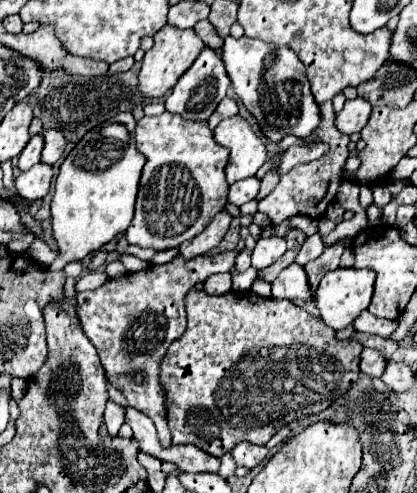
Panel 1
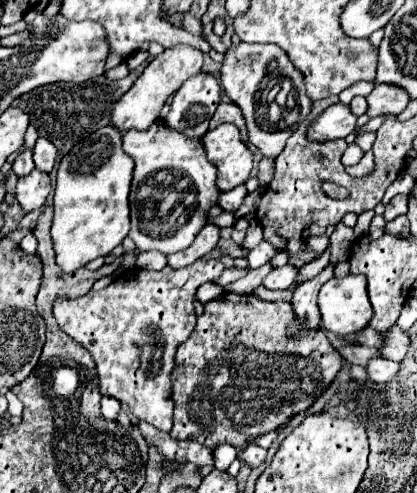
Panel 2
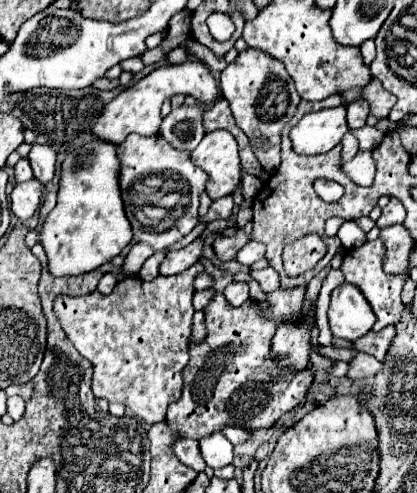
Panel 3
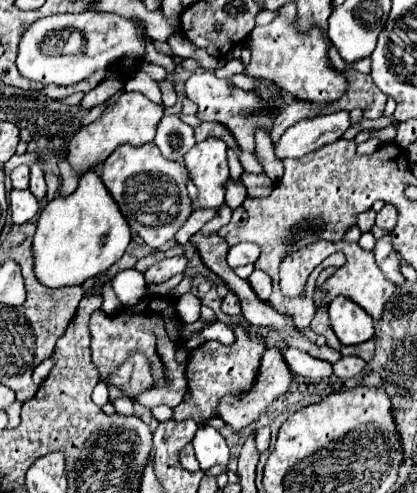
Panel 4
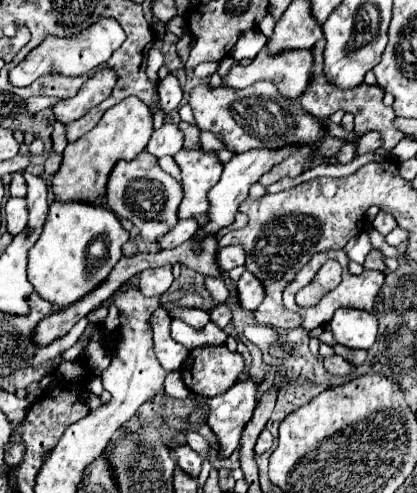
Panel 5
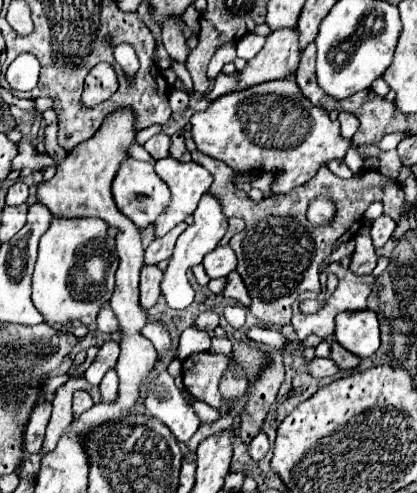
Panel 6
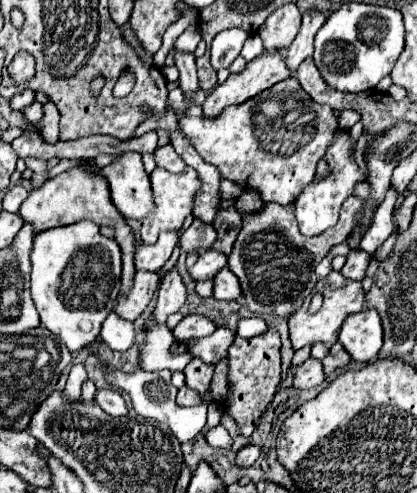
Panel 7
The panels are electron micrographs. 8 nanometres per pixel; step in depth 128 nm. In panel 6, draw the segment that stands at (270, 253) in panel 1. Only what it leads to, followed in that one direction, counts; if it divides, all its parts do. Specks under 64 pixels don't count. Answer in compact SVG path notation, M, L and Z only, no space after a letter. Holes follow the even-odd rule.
M218 246L210 254L204 256L202 264L210 278L222 278L222 276L228 276L236 268L238 260L230 246Z

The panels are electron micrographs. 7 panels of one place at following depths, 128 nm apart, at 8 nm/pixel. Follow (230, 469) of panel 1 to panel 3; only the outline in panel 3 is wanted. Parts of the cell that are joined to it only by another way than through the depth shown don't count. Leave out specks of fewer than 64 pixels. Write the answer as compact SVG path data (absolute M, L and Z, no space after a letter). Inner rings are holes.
M214 432L212 436L204 436L204 440L198 442L200 446L200 454L204 458L204 462L210 468L224 468L228 464L232 464L232 444L228 442L228 438L222 432Z

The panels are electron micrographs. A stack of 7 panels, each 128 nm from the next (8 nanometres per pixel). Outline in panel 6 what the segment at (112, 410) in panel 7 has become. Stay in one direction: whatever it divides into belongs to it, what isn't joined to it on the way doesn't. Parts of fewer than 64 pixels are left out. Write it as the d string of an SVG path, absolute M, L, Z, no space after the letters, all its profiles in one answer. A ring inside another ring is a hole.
M110 369L110 372L102 378L100 394L102 394L102 402L116 402L116 396L118 396L118 376L116 376L114 369Z

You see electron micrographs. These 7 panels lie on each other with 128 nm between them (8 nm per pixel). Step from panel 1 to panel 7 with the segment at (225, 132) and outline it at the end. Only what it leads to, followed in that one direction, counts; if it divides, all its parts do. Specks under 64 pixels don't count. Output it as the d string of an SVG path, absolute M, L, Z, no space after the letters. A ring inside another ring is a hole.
M156 168L150 174L150 184L152 184L156 210L152 214L144 216L144 220L142 220L140 238L142 238L144 244L156 244L158 234L162 230L180 230L184 218L188 214L192 214L192 200L194 200L194 194L200 188L200 180L198 180L198 176L196 176L196 172L192 168L184 168L180 174L170 174L168 170Z

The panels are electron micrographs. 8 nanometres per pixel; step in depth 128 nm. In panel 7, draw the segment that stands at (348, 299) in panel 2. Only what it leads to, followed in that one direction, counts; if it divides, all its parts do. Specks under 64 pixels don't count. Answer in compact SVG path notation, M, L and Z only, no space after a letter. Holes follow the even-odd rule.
M362 310L344 320L340 330L344 350L356 362L370 362L382 348L382 324L376 310Z

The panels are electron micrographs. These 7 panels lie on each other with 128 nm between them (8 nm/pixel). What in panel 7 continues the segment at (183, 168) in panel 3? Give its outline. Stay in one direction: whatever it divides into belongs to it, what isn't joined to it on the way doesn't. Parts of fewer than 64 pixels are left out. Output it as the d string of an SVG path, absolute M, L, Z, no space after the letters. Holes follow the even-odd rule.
M122 154L102 170L114 206L128 218L142 220L154 210L150 178L144 172L140 154Z

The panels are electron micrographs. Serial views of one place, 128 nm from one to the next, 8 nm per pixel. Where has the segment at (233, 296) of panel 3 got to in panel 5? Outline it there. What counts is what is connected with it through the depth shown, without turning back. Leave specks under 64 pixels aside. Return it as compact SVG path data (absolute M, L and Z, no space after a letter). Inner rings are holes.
M216 304L212 310L210 310L210 322L214 322L218 328L224 328L232 318L232 312L228 310L226 304Z

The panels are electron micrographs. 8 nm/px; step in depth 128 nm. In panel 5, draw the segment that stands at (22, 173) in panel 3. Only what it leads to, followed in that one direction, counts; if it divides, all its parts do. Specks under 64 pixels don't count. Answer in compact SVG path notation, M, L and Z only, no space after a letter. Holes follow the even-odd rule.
M22 172L12 174L12 184L10 184L10 194L12 196L26 196L26 180L22 178Z

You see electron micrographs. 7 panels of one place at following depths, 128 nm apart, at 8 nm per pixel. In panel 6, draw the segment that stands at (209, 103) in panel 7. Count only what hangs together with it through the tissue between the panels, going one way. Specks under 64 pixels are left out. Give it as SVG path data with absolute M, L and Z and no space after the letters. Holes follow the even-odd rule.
M276 30L266 38L264 48L248 60L244 70L238 72L238 84L234 90L246 90L250 86L282 80L296 72L300 62L296 30Z

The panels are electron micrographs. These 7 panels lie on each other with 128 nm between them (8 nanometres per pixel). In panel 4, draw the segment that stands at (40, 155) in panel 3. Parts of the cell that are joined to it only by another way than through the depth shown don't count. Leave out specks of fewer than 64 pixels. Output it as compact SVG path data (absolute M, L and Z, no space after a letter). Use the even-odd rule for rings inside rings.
M42 158L34 166L30 166L30 192L36 196L38 202L44 200L46 196L46 182L44 182L44 164Z

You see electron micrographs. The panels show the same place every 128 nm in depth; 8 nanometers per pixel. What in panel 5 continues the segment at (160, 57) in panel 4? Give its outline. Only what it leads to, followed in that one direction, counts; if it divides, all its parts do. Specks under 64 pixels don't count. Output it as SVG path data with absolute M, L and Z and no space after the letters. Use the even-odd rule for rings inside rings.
M104 18L98 20L96 24L92 24L92 28L84 30L82 34L74 36L74 38L54 38L54 40L44 40L44 44L40 44L36 50L32 50L20 64L16 64L12 68L10 80L14 86L28 86L32 84L36 78L44 76L48 70L58 70L66 76L80 76L86 74L90 70L94 70L96 66L104 64L112 52L126 40L124 30L120 28L120 24L112 18ZM169 74L159 81L158 95L160 102L162 102L162 108L166 112L172 112L178 108L178 102L182 100L182 88L176 76Z

